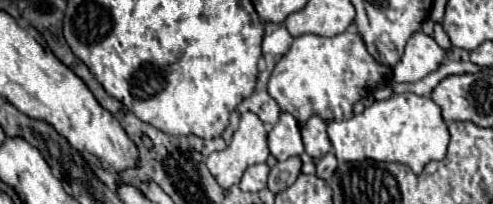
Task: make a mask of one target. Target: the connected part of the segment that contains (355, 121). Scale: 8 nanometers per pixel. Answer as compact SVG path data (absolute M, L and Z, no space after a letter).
M411 92L407 94L395 94L389 100L381 100L371 104L369 108L363 110L363 114L355 114L349 120L333 120L327 124L327 134L333 144L335 156L339 160L377 160L377 162L399 162L411 166L415 174L421 174L425 164L433 160L443 160L449 144L449 130L447 124L441 116L441 108L431 100L423 96L415 96Z

